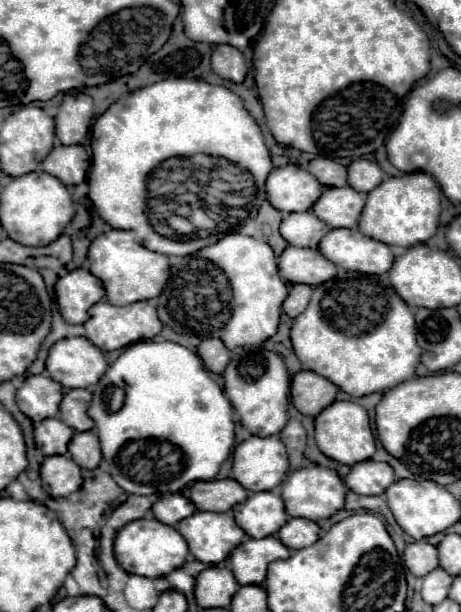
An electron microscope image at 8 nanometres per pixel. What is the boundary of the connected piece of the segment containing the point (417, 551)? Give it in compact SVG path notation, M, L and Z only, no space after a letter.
M428 542L408 544L404 550L404 562L406 562L406 568L414 576L426 576L426 574L430 574L430 570L438 568L436 546L428 544Z

